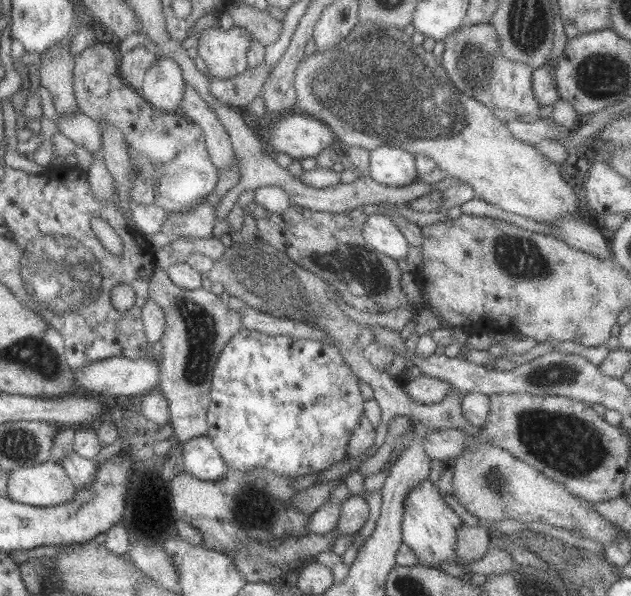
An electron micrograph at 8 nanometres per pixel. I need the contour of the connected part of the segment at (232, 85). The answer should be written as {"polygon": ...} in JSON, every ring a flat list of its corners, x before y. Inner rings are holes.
{"polygon":[[262,62,230,78,208,80,208,90,221,105,239,108,259,95,268,74,268,67]]}

